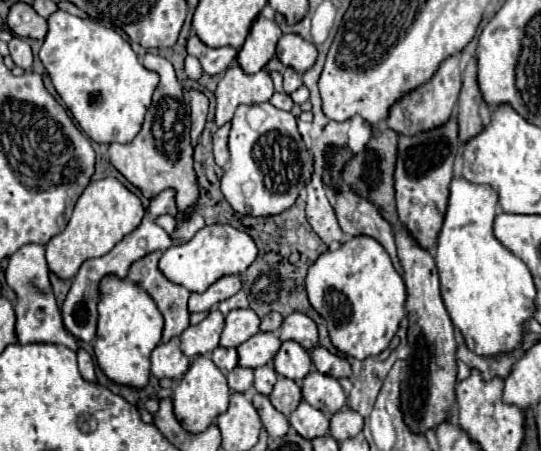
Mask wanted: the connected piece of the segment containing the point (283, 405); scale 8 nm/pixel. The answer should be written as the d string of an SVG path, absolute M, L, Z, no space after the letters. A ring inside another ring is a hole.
M283 376L277 378L277 384L275 384L273 392L269 394L271 404L273 404L279 412L283 412L285 416L289 416L289 414L299 406L301 398L303 398L303 396L301 396L299 384L293 382L293 380L289 380L289 378L283 378Z

